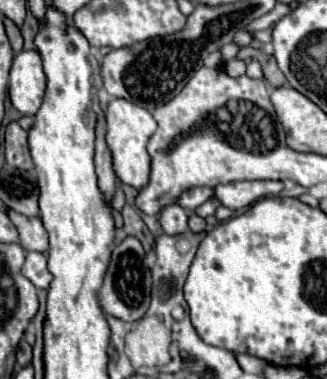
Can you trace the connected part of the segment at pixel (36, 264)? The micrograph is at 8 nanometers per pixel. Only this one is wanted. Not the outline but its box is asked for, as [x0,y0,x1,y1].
[23,252,51,288]

